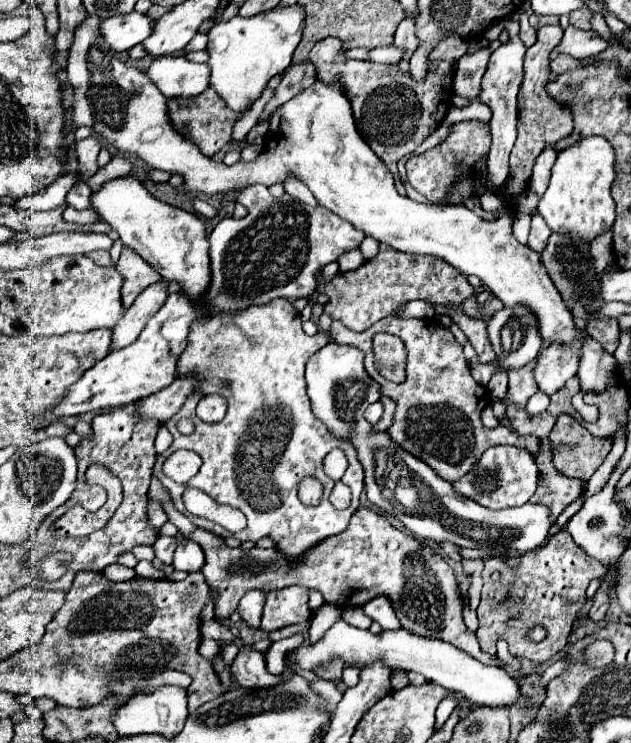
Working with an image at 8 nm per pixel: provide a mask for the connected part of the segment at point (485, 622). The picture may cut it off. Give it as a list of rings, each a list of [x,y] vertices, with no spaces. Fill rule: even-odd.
[[[559,530],[547,540],[547,544],[525,552],[521,556],[521,562],[513,568],[509,568],[501,558],[485,560],[481,604],[477,608],[479,628],[475,632],[481,648],[489,654],[495,654],[495,640],[499,640],[501,636],[503,640],[507,640],[509,652],[517,658],[529,658],[535,664],[549,660],[565,648],[573,624],[580,618],[587,600],[585,590],[589,582],[593,578],[603,578],[605,574],[607,566],[585,554],[585,550],[581,550],[581,546],[573,542],[567,530]],[[495,570],[501,570],[499,582],[491,580],[489,572]],[[535,624],[541,624],[547,630],[547,636],[537,644],[527,638],[527,632]]]

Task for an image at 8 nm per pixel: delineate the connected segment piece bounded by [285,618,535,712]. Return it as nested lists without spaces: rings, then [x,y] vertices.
[[[339,618],[327,632],[325,636],[315,642],[315,644],[301,644],[299,648],[291,650],[285,654],[285,658],[291,662],[291,666],[297,666],[301,670],[317,670],[317,668],[329,668],[333,660],[343,660],[345,666],[355,666],[355,668],[367,668],[375,662],[383,662],[383,666],[391,670],[415,670],[423,674],[429,682],[435,682],[447,690],[463,694],[469,702],[475,702],[479,706],[487,708],[521,708],[525,712],[535,710],[533,698],[525,696],[513,676],[509,676],[503,668],[497,666],[487,666],[479,662],[477,658],[469,656],[463,650],[457,650],[453,644],[443,642],[443,640],[433,640],[425,636],[417,636],[405,628],[397,630],[383,630],[381,634],[373,634],[369,630],[353,628],[349,626],[343,618]]]

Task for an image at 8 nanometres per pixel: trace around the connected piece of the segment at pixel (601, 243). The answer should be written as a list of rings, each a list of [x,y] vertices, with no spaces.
[[[607,230],[605,234],[599,234],[593,244],[591,244],[591,254],[597,262],[597,272],[603,272],[607,268],[607,264],[613,260],[613,240],[611,240],[611,230]]]

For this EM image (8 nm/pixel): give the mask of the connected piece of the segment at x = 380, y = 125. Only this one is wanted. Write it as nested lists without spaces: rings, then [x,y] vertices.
[[[405,18],[397,32],[393,46],[403,50],[403,58],[397,64],[375,64],[375,62],[361,62],[361,60],[341,60],[339,54],[339,40],[337,38],[325,38],[319,40],[309,60],[317,66],[319,80],[325,84],[339,84],[345,90],[345,96],[351,102],[353,116],[357,130],[361,132],[361,138],[369,144],[369,148],[387,162],[387,168],[395,176],[397,192],[403,196],[405,186],[399,182],[397,176],[397,162],[401,156],[415,152],[415,148],[435,132],[435,128],[445,120],[451,104],[453,104],[453,74],[457,60],[467,52],[467,42],[463,38],[445,38],[445,42],[439,42],[429,56],[439,56],[439,66],[429,66],[429,76],[425,82],[415,82],[409,76],[409,56],[417,48],[415,38],[415,26],[409,18]]]

